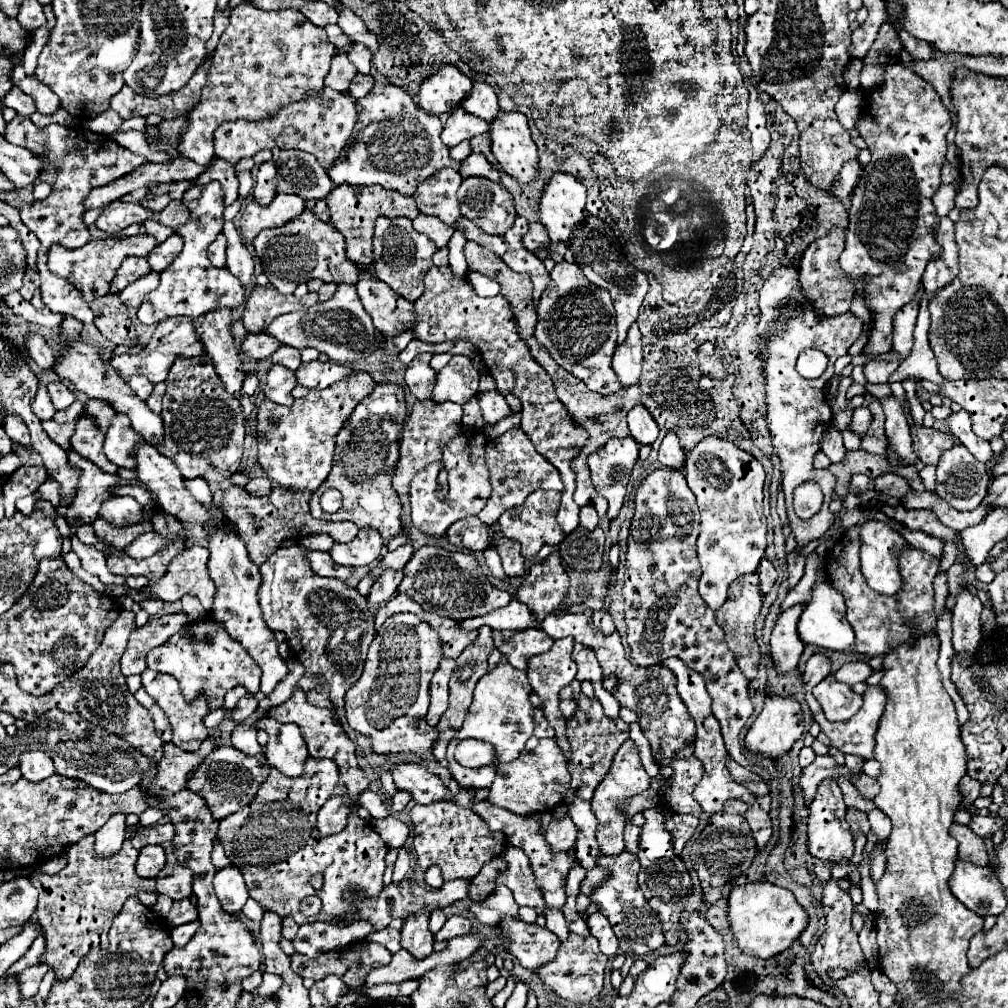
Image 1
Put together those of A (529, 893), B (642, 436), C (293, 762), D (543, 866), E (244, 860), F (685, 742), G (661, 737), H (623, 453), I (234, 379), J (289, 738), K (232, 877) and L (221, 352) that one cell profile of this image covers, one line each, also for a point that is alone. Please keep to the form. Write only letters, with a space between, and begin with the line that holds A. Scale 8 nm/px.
A
B
C J
D
E
F G
H
I L
K

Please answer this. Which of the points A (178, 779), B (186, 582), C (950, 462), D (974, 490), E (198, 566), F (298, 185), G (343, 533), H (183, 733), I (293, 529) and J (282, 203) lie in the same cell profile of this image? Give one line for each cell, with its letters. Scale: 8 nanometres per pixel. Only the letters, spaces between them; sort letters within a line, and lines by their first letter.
A
B E
C D
F
G I
H
J

